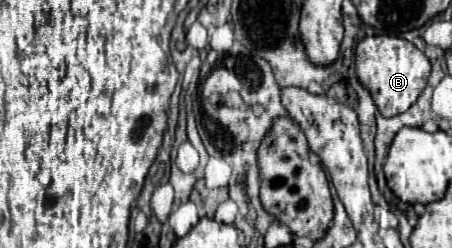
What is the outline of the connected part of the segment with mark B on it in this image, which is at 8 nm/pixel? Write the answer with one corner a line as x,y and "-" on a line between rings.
390,35
366,37
356,45
354,59
358,81
370,91
378,111
384,117
400,115
410,105
414,105
418,95
424,91
430,75
430,61
426,59
426,55
420,49
416,49
410,41
400,37

